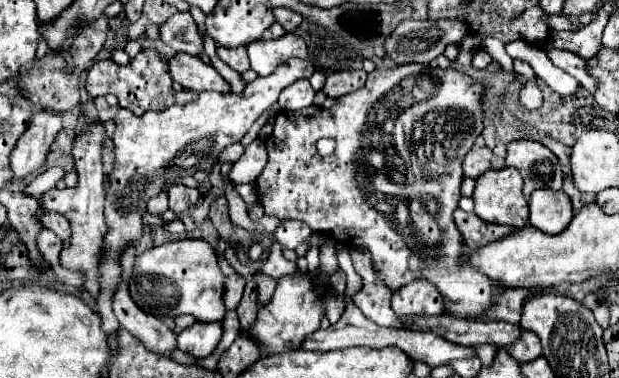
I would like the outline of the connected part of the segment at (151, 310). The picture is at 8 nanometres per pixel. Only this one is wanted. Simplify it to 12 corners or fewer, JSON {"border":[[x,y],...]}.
{"border":[[201,239],[137,255],[129,293],[157,319],[221,321],[223,275]]}

